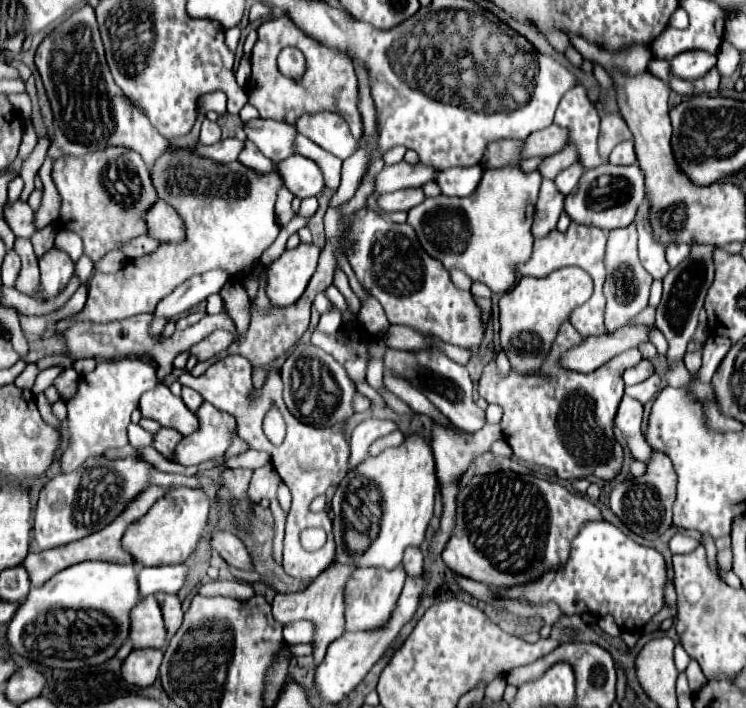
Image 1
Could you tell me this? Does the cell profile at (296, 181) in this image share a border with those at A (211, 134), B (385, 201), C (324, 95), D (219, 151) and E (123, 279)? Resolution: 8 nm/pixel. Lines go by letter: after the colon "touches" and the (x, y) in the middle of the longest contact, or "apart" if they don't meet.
A: apart
B: apart
C: apart
D: apart
E: touches (281, 176)

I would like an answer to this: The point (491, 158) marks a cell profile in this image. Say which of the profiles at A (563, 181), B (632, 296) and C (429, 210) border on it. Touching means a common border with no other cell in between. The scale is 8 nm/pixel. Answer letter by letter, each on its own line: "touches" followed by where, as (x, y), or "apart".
A: apart
B: apart
C: touches (498, 167)

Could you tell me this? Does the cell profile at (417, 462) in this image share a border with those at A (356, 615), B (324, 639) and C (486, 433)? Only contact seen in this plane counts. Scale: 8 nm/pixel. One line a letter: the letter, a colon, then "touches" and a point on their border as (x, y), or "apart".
A: touches (378, 567)
B: touches (345, 564)
C: touches (434, 466)

